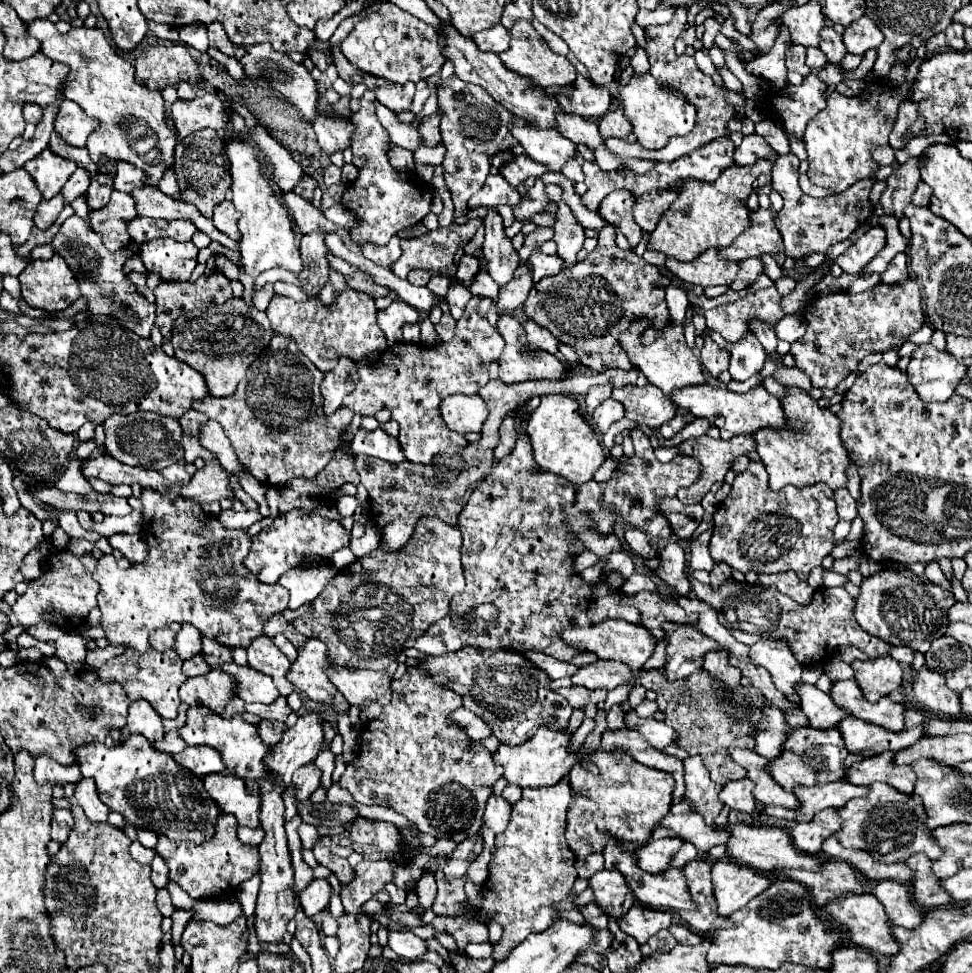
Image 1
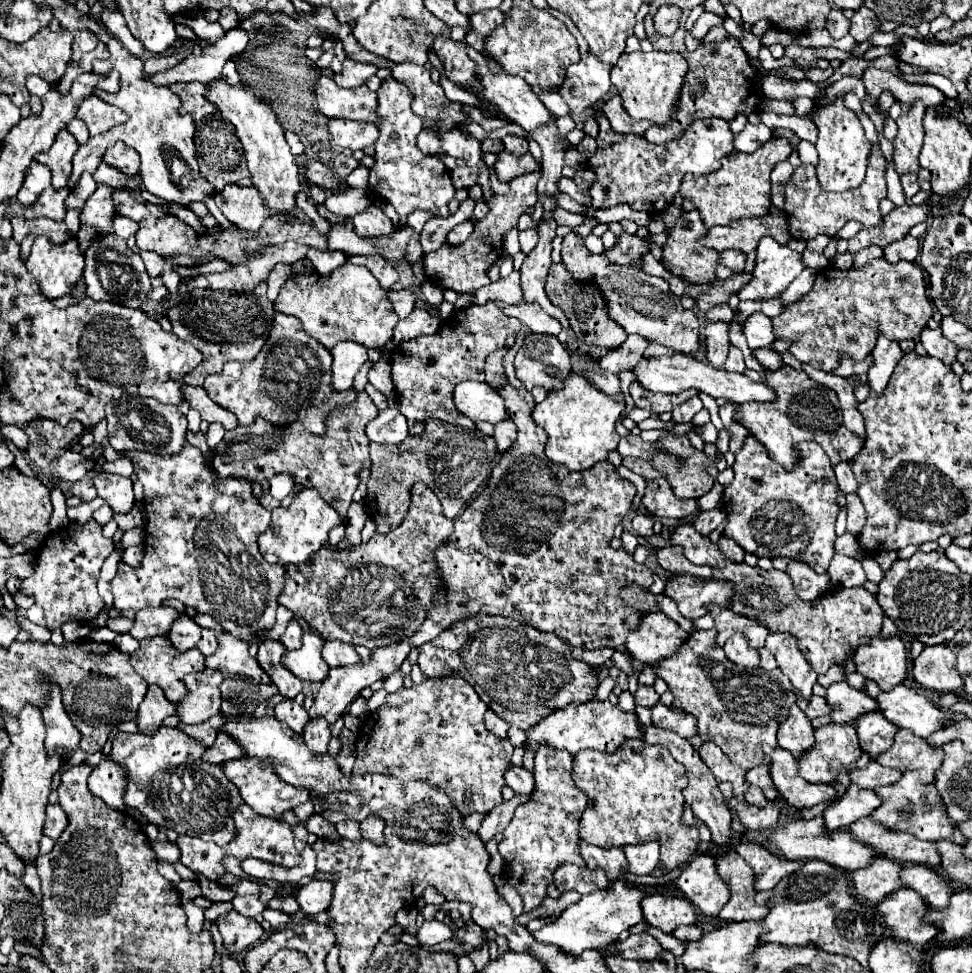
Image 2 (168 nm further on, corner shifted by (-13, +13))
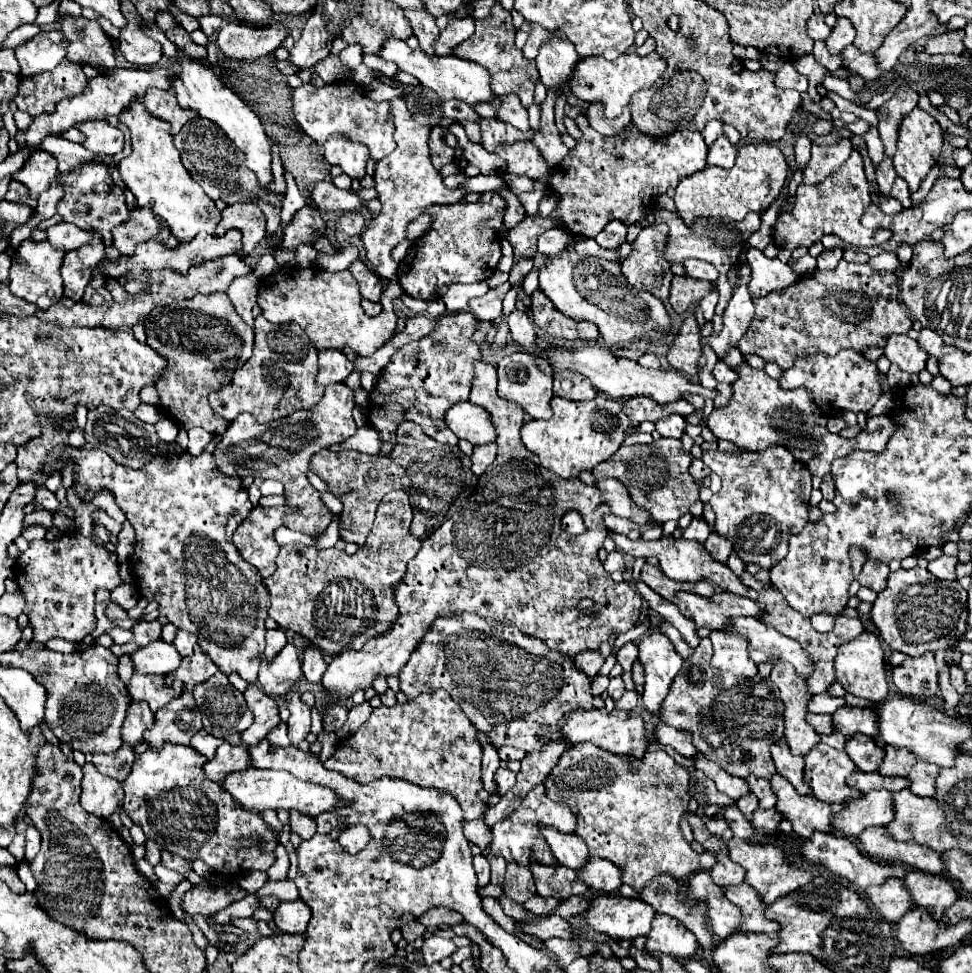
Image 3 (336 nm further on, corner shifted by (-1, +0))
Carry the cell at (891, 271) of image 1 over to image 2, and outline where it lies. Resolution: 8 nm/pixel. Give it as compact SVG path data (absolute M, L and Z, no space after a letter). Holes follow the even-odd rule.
M905 236L903 240L899 242L891 242L887 248L885 248L885 260L891 262L891 264L897 264L901 260L907 260L907 262L915 262L919 256L919 240L913 238L913 236Z

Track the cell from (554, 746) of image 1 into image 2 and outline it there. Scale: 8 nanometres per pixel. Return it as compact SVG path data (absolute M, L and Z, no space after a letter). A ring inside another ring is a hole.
M591 700L579 706L569 704L567 708L555 710L535 728L529 728L525 734L527 734L527 740L525 740L527 750L537 752L539 744L545 742L549 748L567 750L571 756L575 756L581 750L599 750L605 754L615 754L617 748L627 738L641 738L639 720L635 712L623 712L619 706L613 706L611 702L601 702L601 700Z

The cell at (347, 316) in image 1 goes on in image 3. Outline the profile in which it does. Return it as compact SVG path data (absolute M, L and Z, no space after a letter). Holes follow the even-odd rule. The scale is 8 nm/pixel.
M281 267L281 271L261 279L259 287L259 307L263 309L263 317L271 323L287 323L295 321L309 335L311 343L323 349L343 349L349 347L357 355L375 353L385 341L389 341L397 327L397 317L393 313L393 303L401 293L399 282L388 282L381 297L383 310L377 317L369 317L361 309L361 295L355 277L345 269L339 273L317 271L317 267Z

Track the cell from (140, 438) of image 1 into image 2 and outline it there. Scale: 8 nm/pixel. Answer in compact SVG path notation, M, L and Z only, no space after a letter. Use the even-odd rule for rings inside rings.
M121 398L113 400L105 408L109 424L109 442L113 450L139 450L151 454L177 454L187 436L187 418L179 412L177 406L163 406L153 398Z

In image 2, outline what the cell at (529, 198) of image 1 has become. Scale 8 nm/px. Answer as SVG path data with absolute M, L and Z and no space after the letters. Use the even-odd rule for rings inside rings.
M531 172L527 176L519 176L519 180L513 180L509 184L509 192L507 194L495 194L495 200L489 200L489 212L483 220L479 220L475 224L475 232L471 234L471 238L459 246L447 248L441 246L435 254L425 254L425 272L431 278L433 284L437 284L439 288L451 288L455 292L475 292L487 284L491 284L487 270L491 268L491 264L501 256L501 244L503 244L503 234L511 228L517 226L519 216L523 212L527 212L529 208L533 208L537 204L537 182L539 182L541 174L539 172Z

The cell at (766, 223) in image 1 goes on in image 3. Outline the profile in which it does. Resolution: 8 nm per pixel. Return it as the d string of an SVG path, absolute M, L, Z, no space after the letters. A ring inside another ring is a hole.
M665 213L663 221L667 223L669 227L669 235L667 235L667 245L665 245L665 251L663 251L663 257L667 257L667 261L671 263L681 263L689 257L695 257L695 259L701 259L701 261L707 261L711 265L715 265L715 269L725 275L731 265L735 263L735 257L737 253L743 249L743 243L749 239L749 235L753 231L759 229L759 223L761 223L761 217L759 213L749 213L741 223L737 221L731 221L731 219L713 219L713 217L699 217L693 221L693 225L685 225L683 219L677 215L677 213Z

